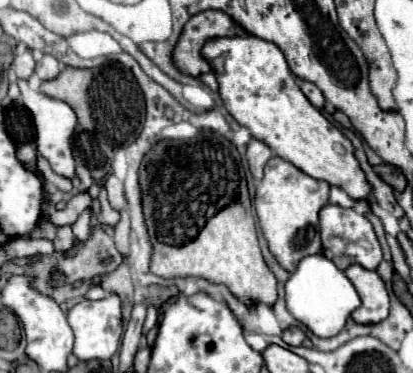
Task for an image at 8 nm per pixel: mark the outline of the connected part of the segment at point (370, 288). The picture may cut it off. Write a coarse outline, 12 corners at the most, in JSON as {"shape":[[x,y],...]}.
{"shape":[[345,269],[361,297],[351,319],[373,325],[389,315],[389,295],[375,271]]}

